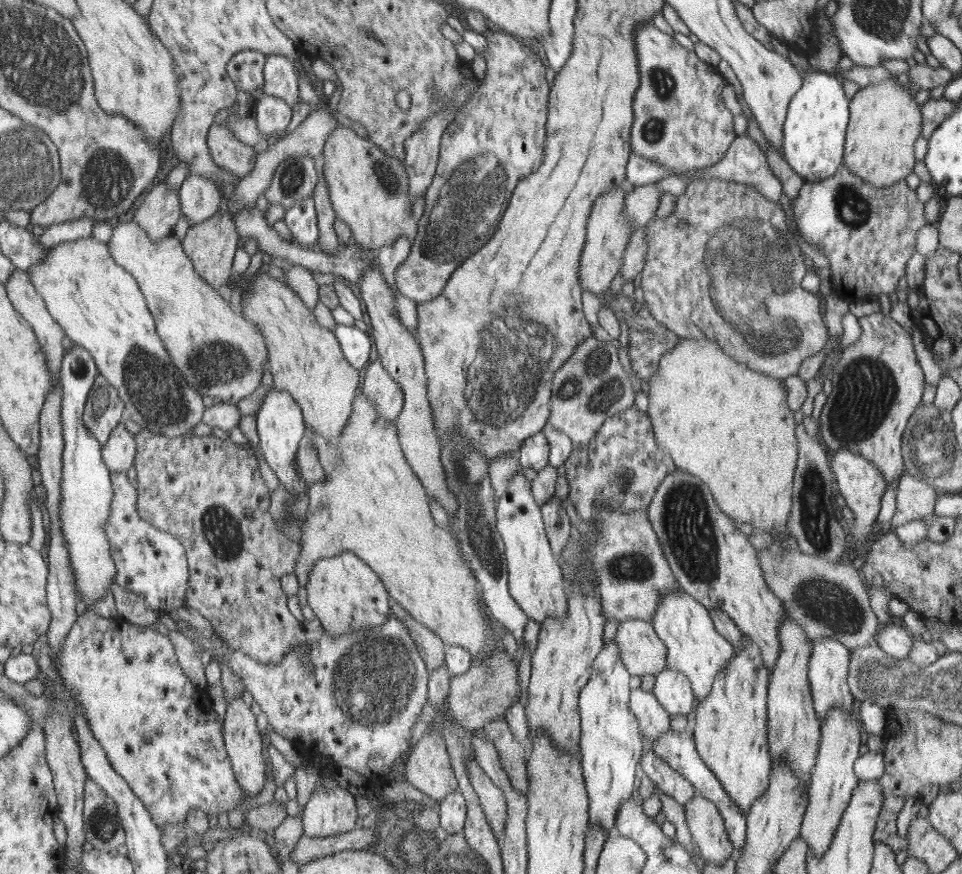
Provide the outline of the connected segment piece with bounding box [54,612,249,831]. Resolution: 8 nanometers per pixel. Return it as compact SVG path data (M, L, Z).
M86 612L77 617L68 634L66 634L62 650L58 652L58 658L54 658L54 666L60 673L64 686L66 686L73 700L78 699L78 703L82 705L82 711L84 711L86 721L90 725L90 731L102 746L102 749L106 751L106 756L112 768L126 780L130 790L136 794L136 797L150 813L159 831L164 830L170 824L185 824L186 816L188 816L190 810L200 810L208 817L217 816L220 812L228 814L230 810L238 810L242 800L244 802L248 800L248 793L240 786L234 767L231 765L231 759L228 758L226 743L223 738L223 727L218 722L218 714L212 710L212 702L208 698L190 698L190 696L194 696L192 690L196 690L196 686L192 684L188 675L182 670L170 637L156 632L150 626L130 623L122 616L107 619L93 612Z

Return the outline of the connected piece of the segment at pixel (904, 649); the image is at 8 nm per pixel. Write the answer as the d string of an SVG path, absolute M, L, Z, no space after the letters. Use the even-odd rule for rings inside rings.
M884 619L883 626L875 636L874 644L898 660L907 660L915 639L902 625L889 624Z

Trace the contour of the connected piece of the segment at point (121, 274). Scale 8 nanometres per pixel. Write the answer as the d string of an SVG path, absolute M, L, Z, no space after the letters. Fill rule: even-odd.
M92 235L86 239L78 239L74 240L74 242L60 242L60 244L56 244L56 246L48 247L48 254L46 255L47 258L39 266L28 269L30 281L34 283L36 291L40 293L52 318L65 332L66 338L72 343L90 351L92 358L94 358L98 364L99 374L104 376L104 378L106 378L108 382L111 382L111 385L115 386L115 389L119 391L119 397L126 403L126 417L134 420L134 422L138 422L142 429L150 430L150 432L154 432L154 434L166 435L168 438L191 436L190 432L192 432L192 428L198 426L200 422L203 422L203 414L206 409L206 406L202 403L203 395L184 378L184 375L180 373L180 370L176 369L172 362L171 355L168 354L167 347L164 346L164 341L160 338L155 317L147 306L147 299L144 298L143 291L139 289L138 280L129 271L115 262L110 247L106 243L102 242L98 244Z

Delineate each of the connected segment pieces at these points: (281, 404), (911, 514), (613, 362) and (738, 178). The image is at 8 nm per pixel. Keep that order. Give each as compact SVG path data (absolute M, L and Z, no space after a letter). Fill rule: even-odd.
M274 386L267 392L255 415L257 434L260 439L260 451L268 466L278 477L280 485L296 499L302 499L309 486L297 470L297 456L300 441L307 435L306 420L303 418L299 403L286 390L276 390Z
M904 472L896 494L896 514L892 517L890 528L895 530L908 522L923 520L935 513L939 493L922 479L914 479Z
M588 338L578 346L570 360L554 376L550 425L566 434L573 448L584 448L607 422L607 418L634 404L634 390L629 372L620 364L617 348L610 341Z
M746 134L740 135L735 141L732 141L730 148L718 163L708 168L698 169L698 171L694 171L694 173L686 173L685 180L696 179L697 177L704 179L724 178L738 183L752 185L754 189L760 191L760 194L767 195L772 201L780 200L781 194L784 193L782 184L780 184L780 180L778 180L772 172L764 151L755 140Z

